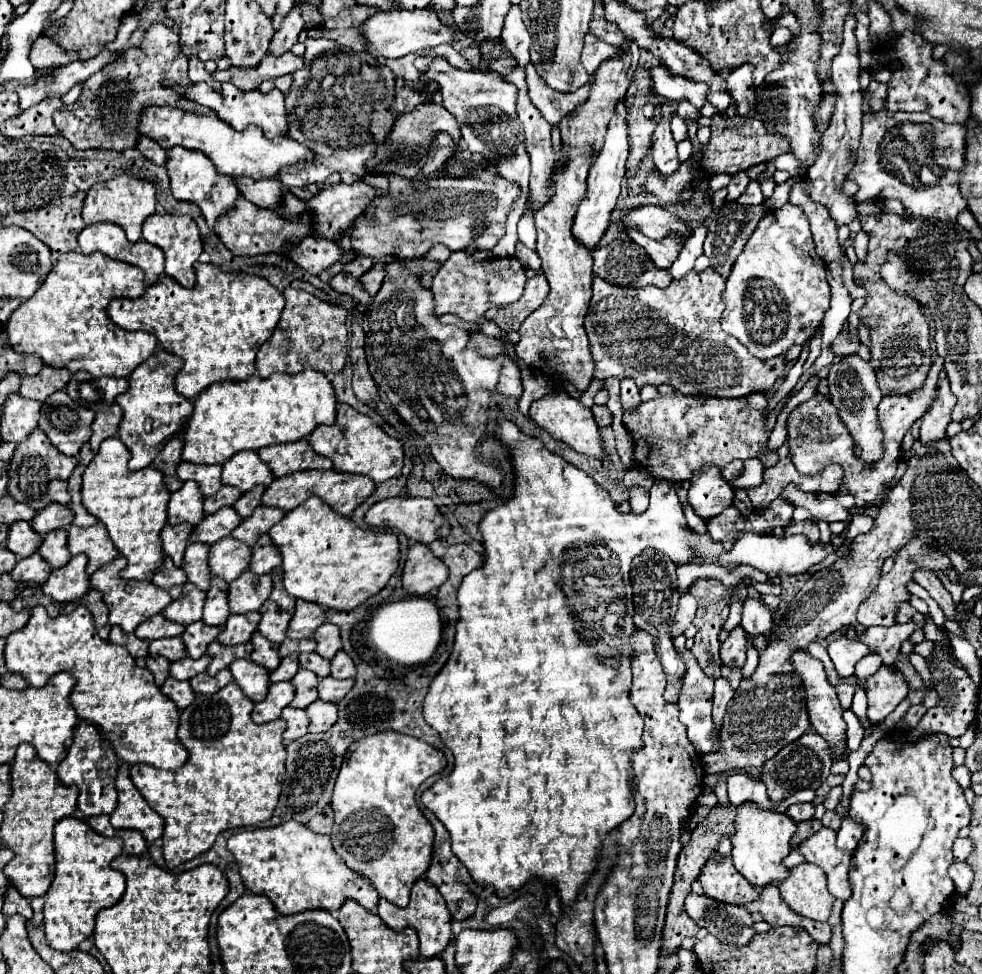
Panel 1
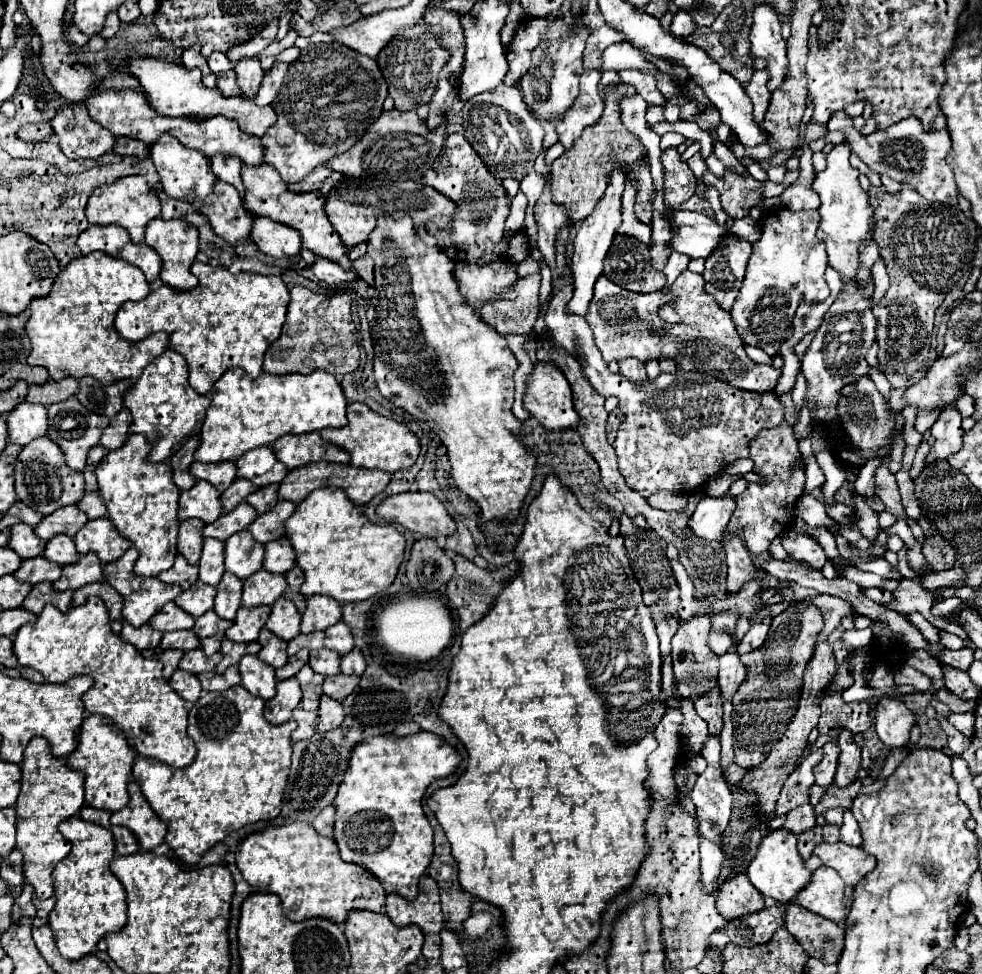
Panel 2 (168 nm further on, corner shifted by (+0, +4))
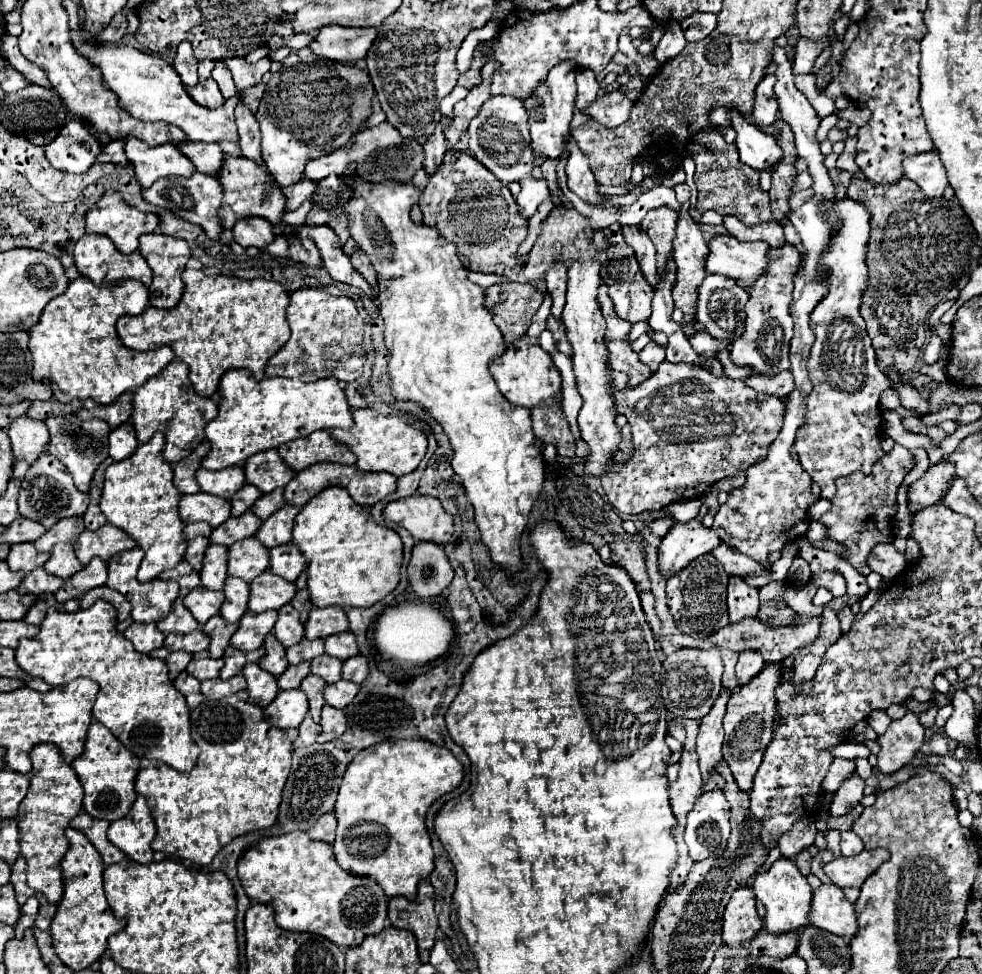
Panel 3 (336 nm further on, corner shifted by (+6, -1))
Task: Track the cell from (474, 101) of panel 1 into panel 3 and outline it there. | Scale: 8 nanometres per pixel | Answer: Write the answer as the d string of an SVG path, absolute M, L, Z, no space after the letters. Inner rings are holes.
M493 96L485 102L477 118L469 124L469 148L475 158L487 166L499 180L521 180L533 168L533 150L529 146L527 112L515 96Z

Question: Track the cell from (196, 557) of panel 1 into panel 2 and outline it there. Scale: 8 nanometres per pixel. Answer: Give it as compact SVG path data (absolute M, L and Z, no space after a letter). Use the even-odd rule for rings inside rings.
M205 539L199 559L199 579L207 585L217 585L223 577L223 541Z

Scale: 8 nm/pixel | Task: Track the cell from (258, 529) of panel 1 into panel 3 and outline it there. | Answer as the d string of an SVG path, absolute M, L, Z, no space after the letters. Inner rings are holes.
M285 506L281 510L277 510L277 514L269 516L261 530L255 534L255 538L265 544L267 548L275 548L281 544L291 542L291 530L293 530L293 520L299 514L297 506Z

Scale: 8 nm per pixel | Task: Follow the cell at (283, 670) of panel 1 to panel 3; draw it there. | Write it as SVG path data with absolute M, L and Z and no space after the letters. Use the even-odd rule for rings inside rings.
M301 662L297 666L289 666L285 674L277 678L281 690L295 690L301 686L301 680L311 672L311 662Z

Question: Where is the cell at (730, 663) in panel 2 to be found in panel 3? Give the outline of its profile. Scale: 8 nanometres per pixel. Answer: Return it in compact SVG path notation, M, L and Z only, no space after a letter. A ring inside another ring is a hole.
M723 690L713 704L713 710L701 720L699 734L697 734L697 754L699 754L699 770L703 782L709 782L711 774L715 772L719 760L723 758L723 714L725 704L729 700L729 692Z

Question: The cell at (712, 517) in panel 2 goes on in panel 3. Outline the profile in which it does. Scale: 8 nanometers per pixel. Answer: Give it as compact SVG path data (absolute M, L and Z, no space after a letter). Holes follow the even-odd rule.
M699 520L675 524L659 544L659 572L665 580L685 570L695 558L721 544L721 530L705 528Z

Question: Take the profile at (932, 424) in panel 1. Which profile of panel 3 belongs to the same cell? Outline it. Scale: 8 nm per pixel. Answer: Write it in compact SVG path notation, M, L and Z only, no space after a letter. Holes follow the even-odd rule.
M941 460L937 466L931 466L921 480L909 486L909 492L907 492L909 512L915 514L927 506L939 504L945 498L953 476L955 476L955 470L949 460Z

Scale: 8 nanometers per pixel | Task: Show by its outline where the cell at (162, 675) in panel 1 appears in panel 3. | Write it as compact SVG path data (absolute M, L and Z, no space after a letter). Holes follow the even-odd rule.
M171 652L169 656L167 656L167 666L169 666L169 678L173 680L173 678L177 678L177 674L179 672L183 672L185 668L187 668L187 664L189 664L189 658L191 658L191 654L187 654L187 652Z

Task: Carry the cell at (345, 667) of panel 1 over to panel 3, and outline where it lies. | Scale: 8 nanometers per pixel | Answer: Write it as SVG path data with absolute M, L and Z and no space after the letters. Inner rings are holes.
M357 656L357 658L349 658L343 662L343 678L355 684L361 684L365 678L369 676L369 666L367 666L367 658L365 656Z

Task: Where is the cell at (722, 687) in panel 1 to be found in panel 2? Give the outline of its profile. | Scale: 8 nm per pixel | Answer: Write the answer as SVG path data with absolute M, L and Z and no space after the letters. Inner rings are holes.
M709 735L707 741L703 743L703 749L701 749L701 757L705 757L705 761L709 763L705 773L701 773L693 785L693 789L689 791L691 795L691 801L695 803L695 811L699 815L699 831L701 835L705 835L707 839L715 839L719 833L723 833L729 825L729 819L731 819L731 807L733 807L733 797L731 797L731 791L727 789L727 783L725 779L721 777L721 767L719 767L719 753L721 753L721 741L719 741L719 735Z

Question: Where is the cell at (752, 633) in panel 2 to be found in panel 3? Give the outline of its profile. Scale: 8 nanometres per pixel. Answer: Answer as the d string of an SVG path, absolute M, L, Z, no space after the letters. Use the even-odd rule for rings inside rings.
M739 654L739 662L735 668L735 676L737 676L737 684L745 686L747 682L751 682L761 670L765 668L765 662L761 662L761 654Z

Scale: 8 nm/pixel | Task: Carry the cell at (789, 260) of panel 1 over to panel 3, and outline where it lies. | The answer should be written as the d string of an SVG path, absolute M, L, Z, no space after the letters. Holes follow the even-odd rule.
M785 244L781 248L771 248L769 258L773 258L773 266L769 266L769 274L765 278L755 282L745 306L745 334L731 346L731 362L735 366L751 368L751 376L775 376L791 368L789 342L793 338L793 318L789 314L789 304L793 294L793 276L801 256L795 246Z

